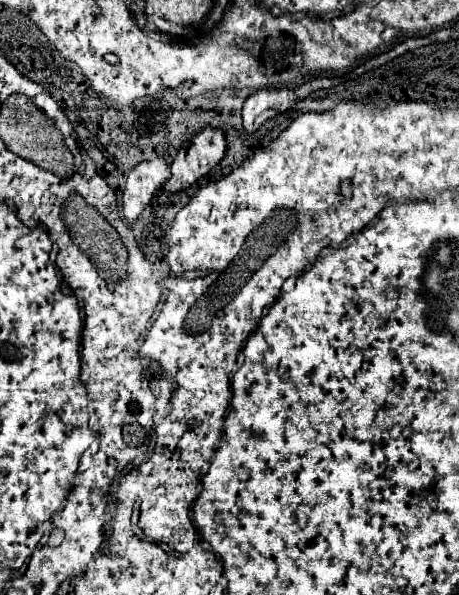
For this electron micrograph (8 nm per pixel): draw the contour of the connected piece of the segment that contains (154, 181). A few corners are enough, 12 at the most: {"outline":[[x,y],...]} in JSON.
{"outline":[[160,157],[136,165],[122,195],[124,217],[138,217],[170,169]]}

